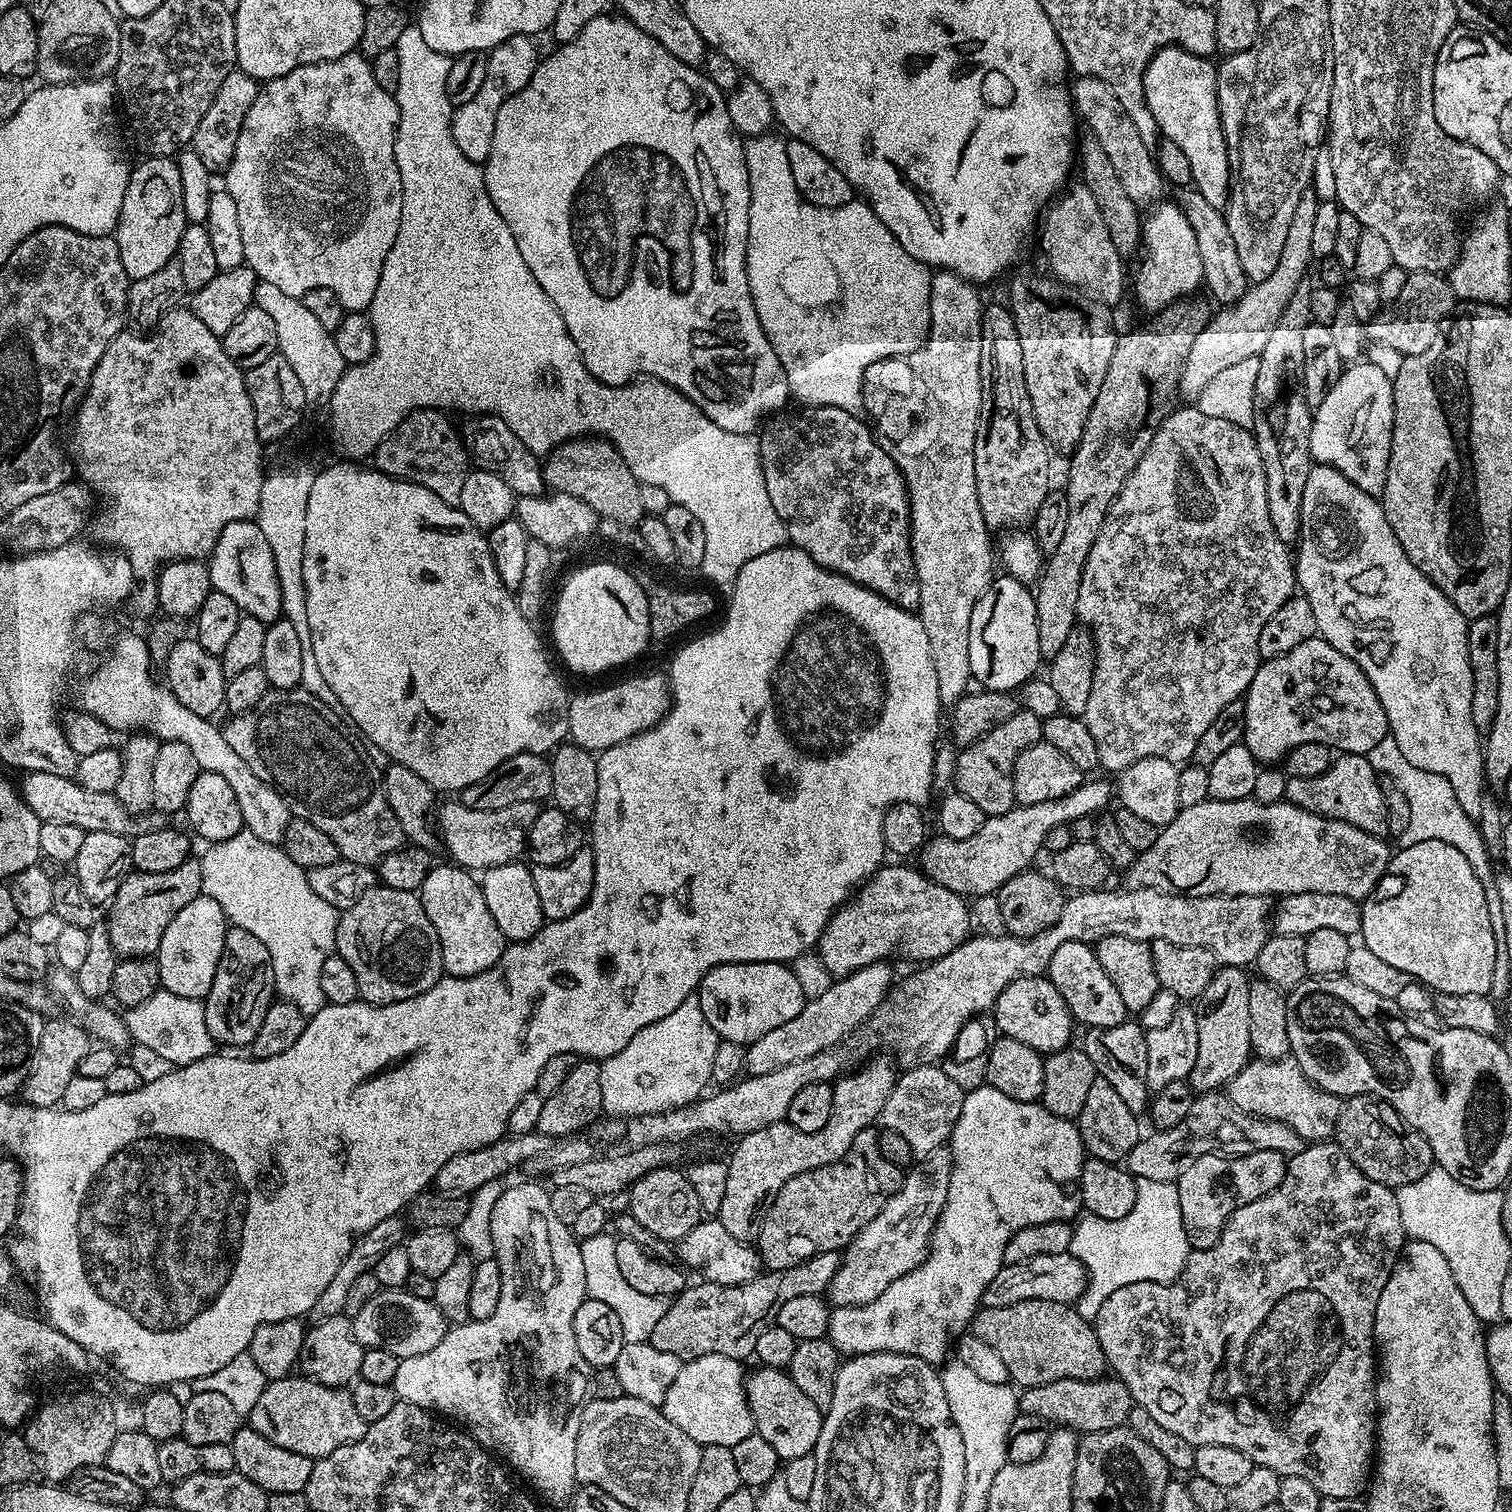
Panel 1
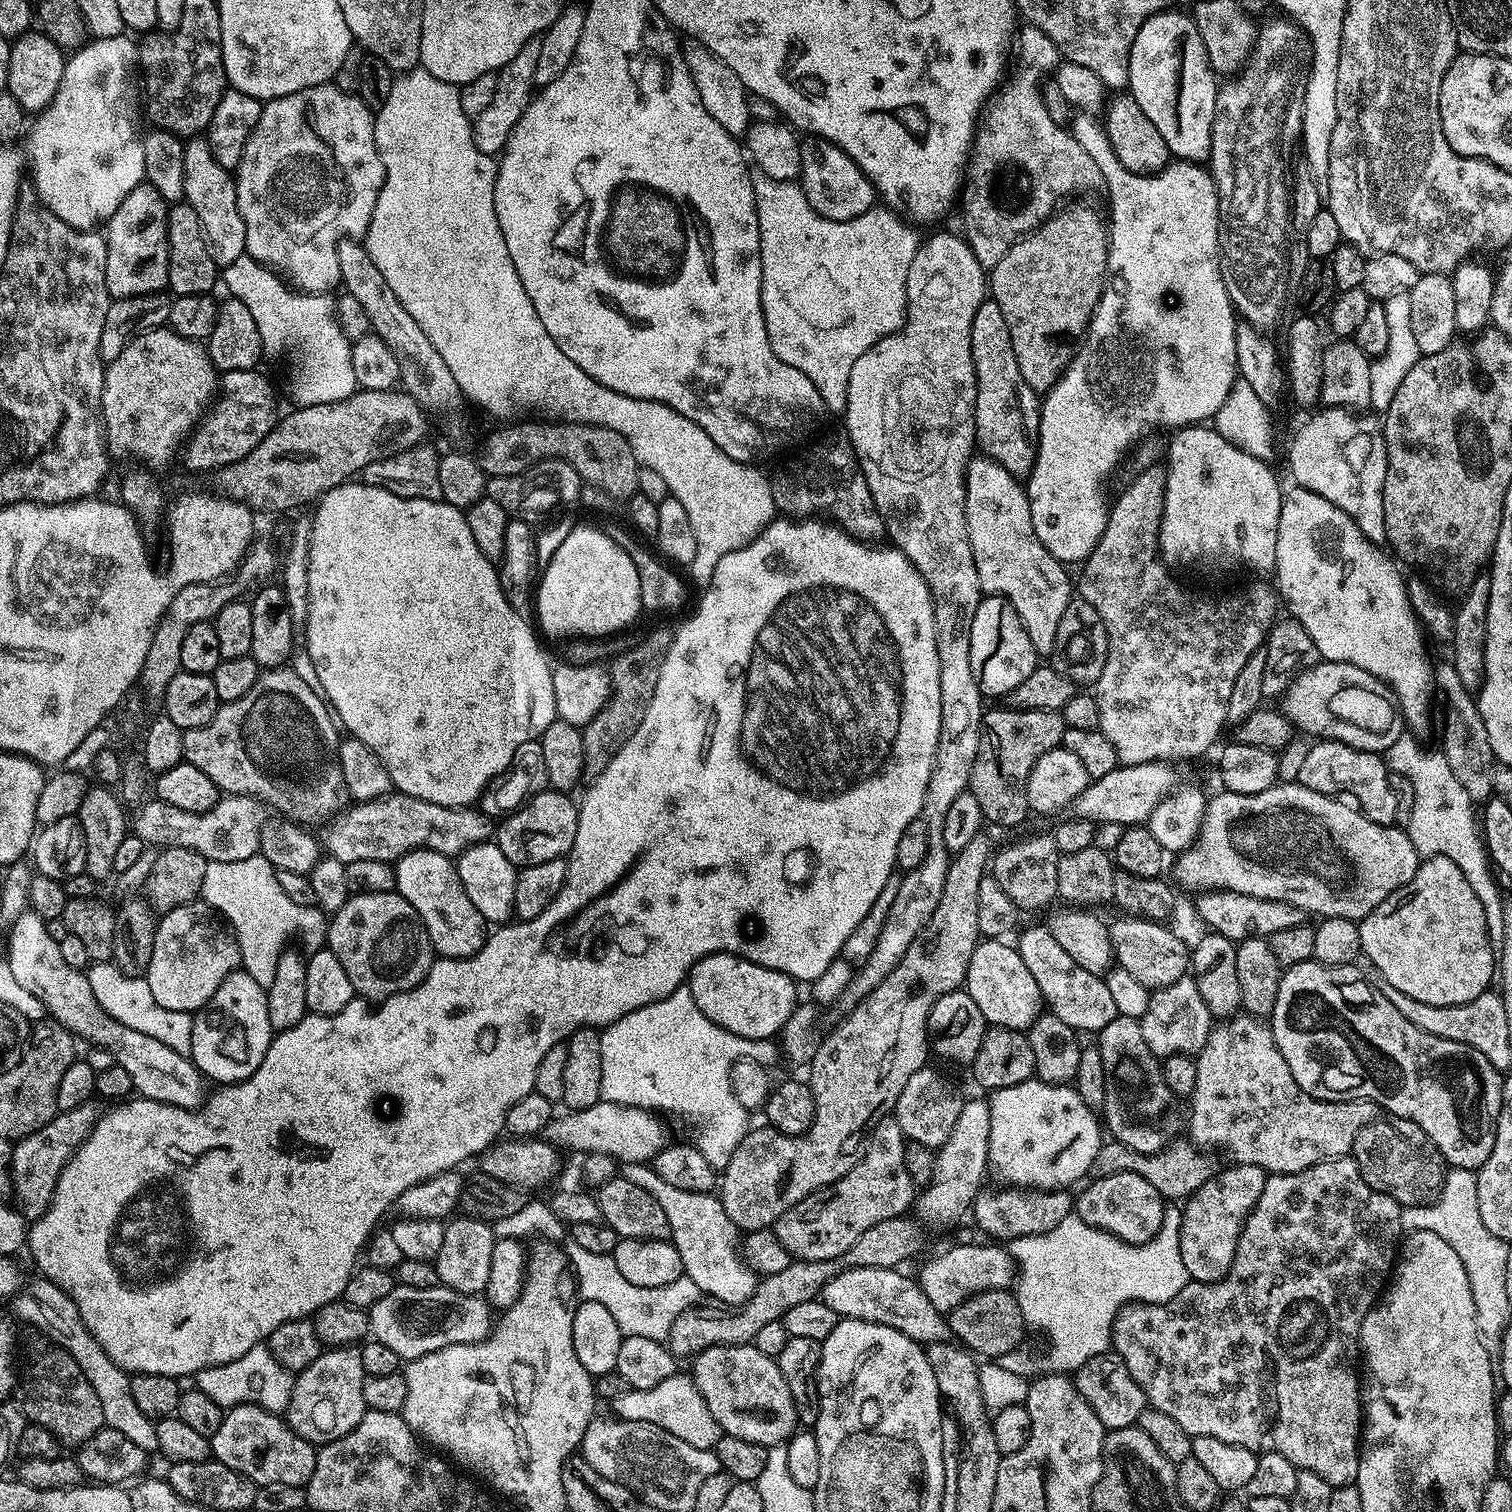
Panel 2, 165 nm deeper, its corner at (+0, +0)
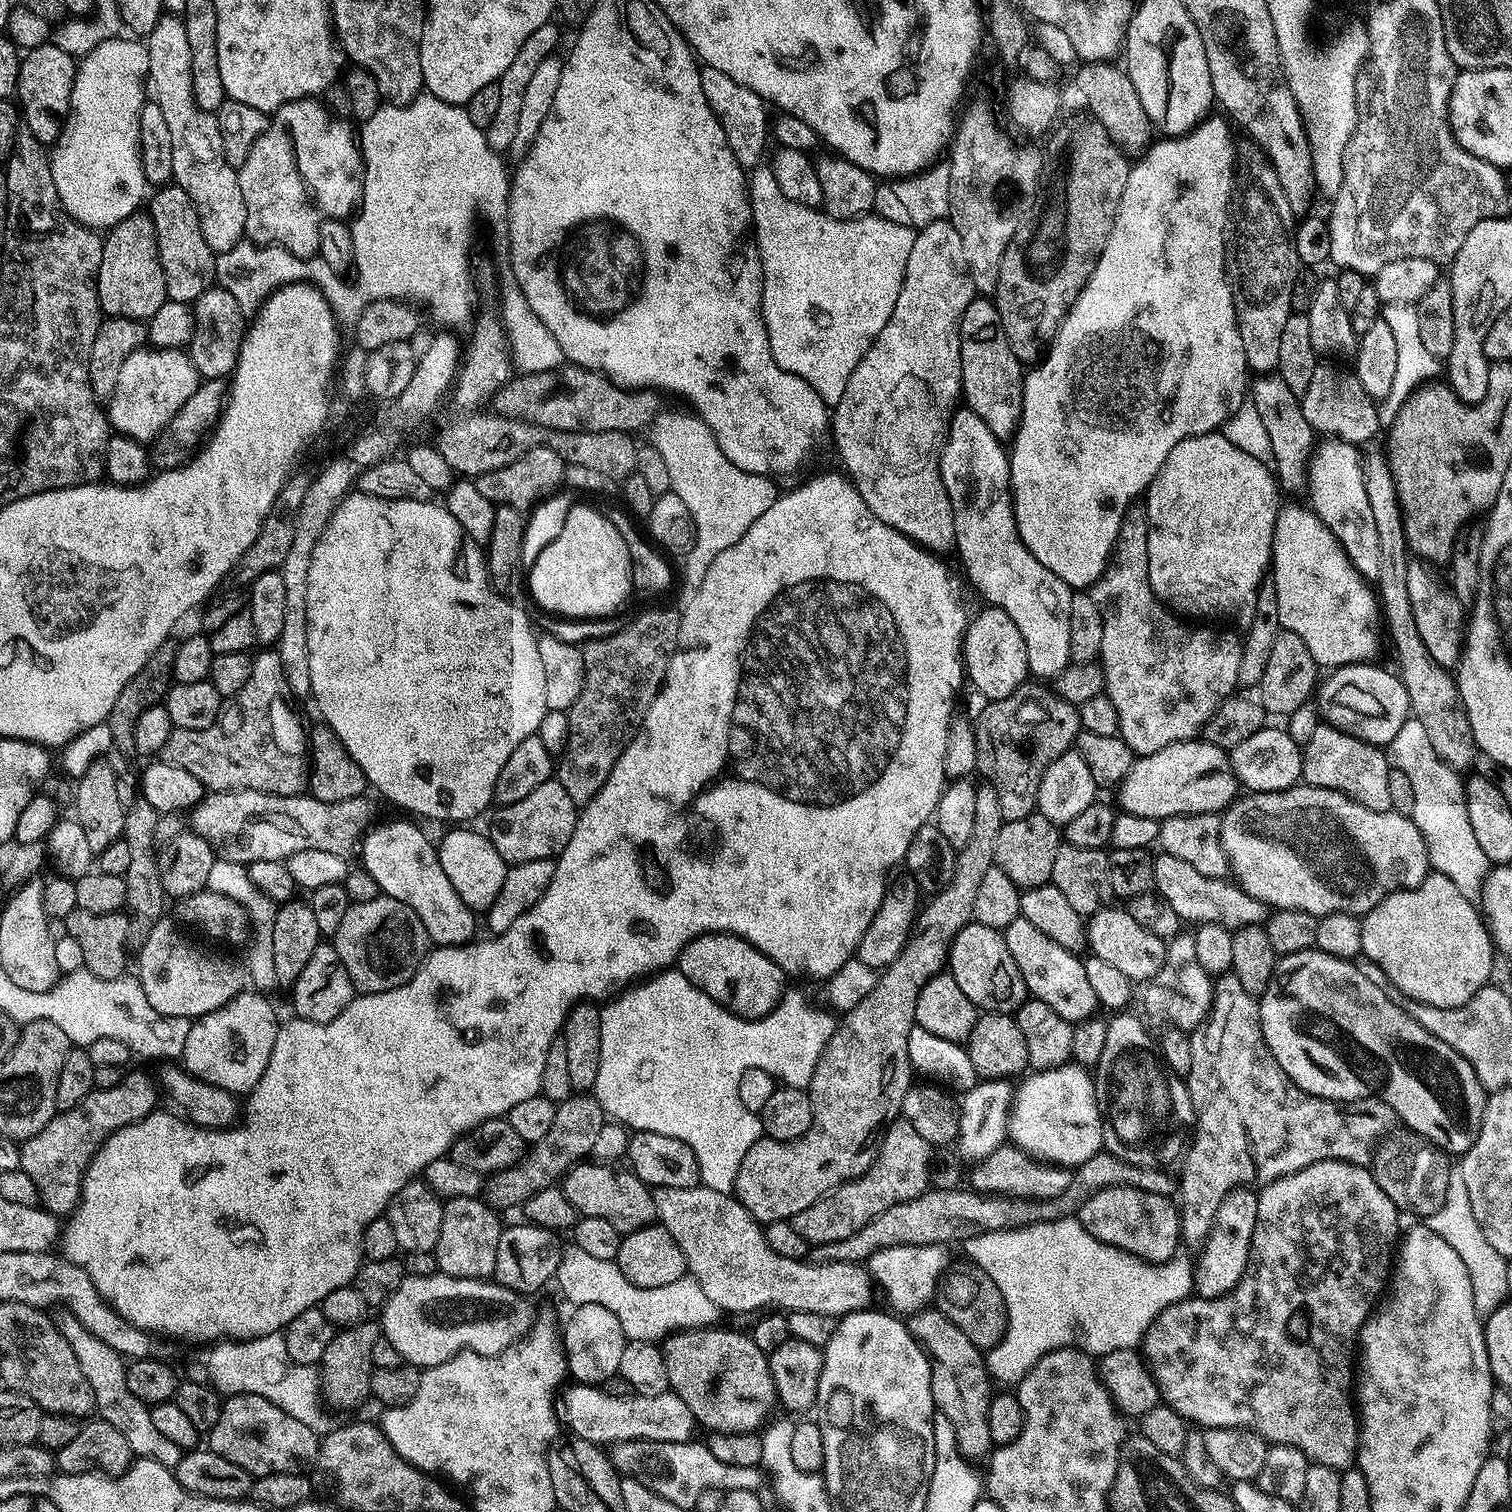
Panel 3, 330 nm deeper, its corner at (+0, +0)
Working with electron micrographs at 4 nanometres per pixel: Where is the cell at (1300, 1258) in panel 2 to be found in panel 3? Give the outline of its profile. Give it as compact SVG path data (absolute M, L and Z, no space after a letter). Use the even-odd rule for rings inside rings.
M1341 1160L1314 1162L1297 1172L1286 1174L1259 1189L1258 1218L1254 1222L1252 1250L1248 1254L1248 1265L1238 1282L1238 1286L1227 1296L1217 1300L1204 1300L1193 1295L1181 1304L1170 1306L1158 1316L1142 1341L1142 1352L1154 1369L1156 1384L1162 1393L1163 1403L1167 1404L1184 1420L1205 1428L1249 1428L1264 1437L1269 1445L1285 1444L1294 1446L1308 1455L1309 1461L1337 1470L1353 1467L1356 1464L1358 1447L1358 1412L1354 1407L1354 1353L1358 1348L1360 1330L1372 1315L1386 1285L1390 1280L1390 1269L1394 1264L1394 1249L1401 1235L1401 1213L1386 1198L1376 1177L1363 1164L1351 1164Z

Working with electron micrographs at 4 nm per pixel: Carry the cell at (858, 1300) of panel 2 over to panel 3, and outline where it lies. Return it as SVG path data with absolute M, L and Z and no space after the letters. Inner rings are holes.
M703 1186L658 1188L654 1195L659 1223L670 1230L686 1258L692 1279L706 1290L710 1302L720 1307L721 1313L810 1311L839 1318L871 1305L868 1303L872 1300L874 1282L861 1265L814 1264L782 1258L768 1244L760 1221L740 1205L735 1195Z

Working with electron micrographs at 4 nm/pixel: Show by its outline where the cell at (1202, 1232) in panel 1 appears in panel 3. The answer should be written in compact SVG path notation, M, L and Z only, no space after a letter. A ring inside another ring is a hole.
M1239 1188L1229 1194L1218 1208L1214 1226L1208 1240L1199 1251L1199 1260L1194 1266L1194 1292L1204 1300L1217 1300L1227 1296L1238 1286L1248 1265L1248 1254L1252 1250L1254 1222L1258 1218L1257 1193L1248 1188Z

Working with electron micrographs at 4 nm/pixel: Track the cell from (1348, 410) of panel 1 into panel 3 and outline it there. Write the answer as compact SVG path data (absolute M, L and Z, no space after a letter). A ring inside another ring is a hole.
M1343 441L1324 442L1314 452L1313 462L1309 465L1309 494L1312 494L1311 511L1315 512L1328 529L1338 538L1348 561L1353 565L1356 572L1364 578L1374 578L1378 574L1378 529L1374 527L1374 514L1370 510L1370 504L1366 499L1364 479L1361 476L1360 462L1362 452L1355 444L1346 444Z

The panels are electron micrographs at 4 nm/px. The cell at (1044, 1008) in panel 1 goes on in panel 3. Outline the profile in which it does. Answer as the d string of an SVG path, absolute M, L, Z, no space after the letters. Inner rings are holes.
M973 922L962 930L958 930L958 934L952 939L952 944L948 947L946 968L947 971L952 973L954 982L958 982L962 994L966 994L966 998L970 998L970 1002L974 1002L977 1009L984 1012L1007 1012L1012 1014L1015 1013L1017 1008L1023 1006L1025 1000L1029 999L1028 987L1018 970L1018 962L1014 962L1014 958L1010 958L1010 950L1006 950L1004 933L1001 929L982 926Z

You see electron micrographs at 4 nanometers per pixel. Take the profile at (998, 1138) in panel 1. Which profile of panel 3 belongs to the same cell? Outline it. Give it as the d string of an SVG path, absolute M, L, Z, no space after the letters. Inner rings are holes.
M1069 1062L1061 1068L1046 1068L1031 1074L1033 1076L1025 1075L1019 1081L1020 1088L1018 1084L1012 1097L1012 1115L1008 1118L1011 1143L1049 1164L1079 1166L1086 1162L1086 1158L1094 1158L1094 1154L1104 1148L1104 1121L1100 1114L1100 1099L1096 1097L1093 1073L1087 1067Z

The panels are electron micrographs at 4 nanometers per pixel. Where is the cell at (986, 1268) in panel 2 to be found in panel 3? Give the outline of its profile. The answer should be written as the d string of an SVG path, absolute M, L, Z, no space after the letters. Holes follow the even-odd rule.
M927 1244L926 1246L890 1246L873 1254L866 1262L875 1287L884 1291L888 1299L887 1307L893 1313L907 1318L922 1308L933 1303L936 1295L936 1283L940 1275L948 1269L950 1257L949 1249L943 1244Z

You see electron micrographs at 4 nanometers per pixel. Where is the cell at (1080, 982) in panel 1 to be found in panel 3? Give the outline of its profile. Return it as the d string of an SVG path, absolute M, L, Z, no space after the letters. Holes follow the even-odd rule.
M1021 916L1014 918L1014 922L1010 922L1010 926L1002 931L1006 950L1010 950L1010 958L1018 962L1018 970L1035 999L1046 1002L1054 1014L1062 1014L1062 1018L1073 1022L1087 1020L1095 1013L1092 1011L1097 1011L1096 995L1084 977L1084 960L1077 953L1058 946L1054 938L1046 938L1042 930L1037 930Z

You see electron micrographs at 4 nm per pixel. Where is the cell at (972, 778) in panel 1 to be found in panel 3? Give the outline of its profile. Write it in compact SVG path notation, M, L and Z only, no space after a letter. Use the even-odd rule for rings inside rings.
M1025 682L1014 694L987 701L980 717L974 720L976 772L994 786L1004 821L1026 818L1037 811L1038 786L1042 786L1046 766L1069 751L1082 731L1077 705L1040 684L1043 683Z

